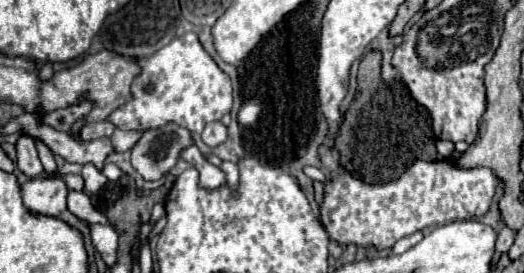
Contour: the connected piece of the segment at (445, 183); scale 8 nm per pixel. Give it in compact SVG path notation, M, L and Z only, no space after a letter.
M334 149L322 151L320 159L322 159L322 165L326 167L326 171L330 173L330 181L324 185L326 197L324 197L324 203L320 205L320 213L322 213L320 221L326 227L330 239L334 239L342 245L356 243L356 245L374 245L378 249L386 249L386 247L392 247L398 239L412 235L414 231L422 231L424 227L444 225L444 223L456 221L456 219L482 217L488 211L490 201L494 197L494 189L500 183L494 177L494 173L484 167L458 169L448 161L436 161L436 163L418 161L410 169L406 169L398 181L390 181L386 185L366 185L362 181L354 181L354 177L350 177L350 173L342 173L342 169L338 169L338 157L334 157Z

